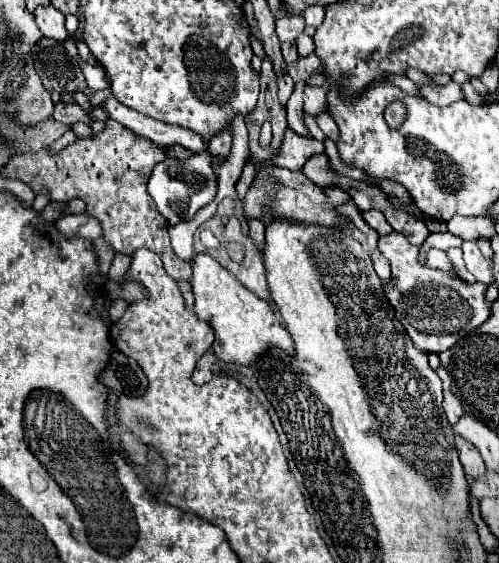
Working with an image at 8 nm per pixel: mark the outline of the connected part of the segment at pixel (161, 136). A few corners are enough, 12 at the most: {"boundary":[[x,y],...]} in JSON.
{"boundary":[[115,98],[99,104],[111,120],[161,146],[205,150],[195,132],[147,118]]}

